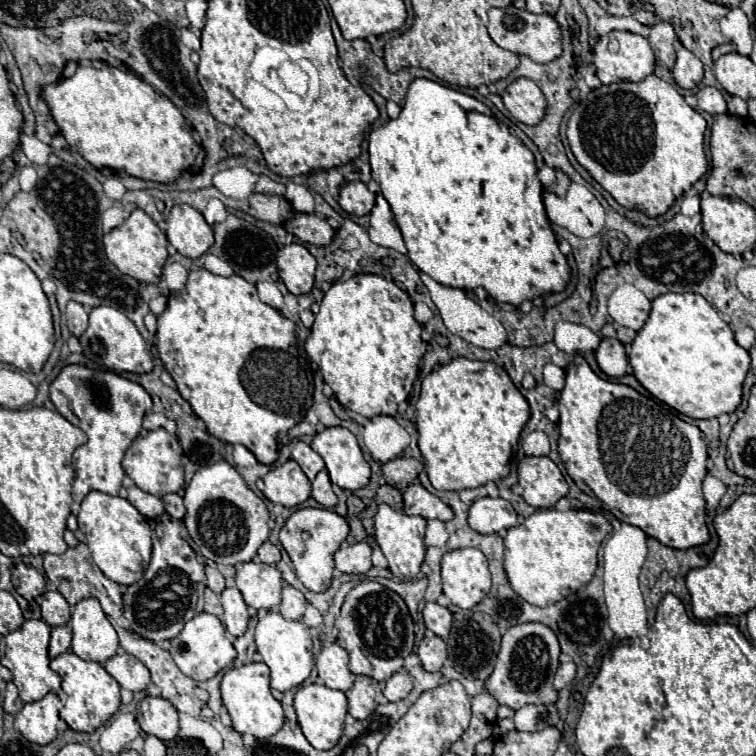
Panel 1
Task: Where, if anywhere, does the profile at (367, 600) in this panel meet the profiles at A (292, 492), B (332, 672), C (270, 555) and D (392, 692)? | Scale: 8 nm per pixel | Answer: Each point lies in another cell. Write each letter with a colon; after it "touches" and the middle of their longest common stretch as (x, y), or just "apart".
A: apart
B: touches (348, 664)
C: apart
D: touches (392, 675)

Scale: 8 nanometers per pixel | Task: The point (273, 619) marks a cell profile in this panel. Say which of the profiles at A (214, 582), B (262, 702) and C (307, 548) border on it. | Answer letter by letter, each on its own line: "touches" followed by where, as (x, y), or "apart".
A: apart
B: touches (269, 672)
C: apart

